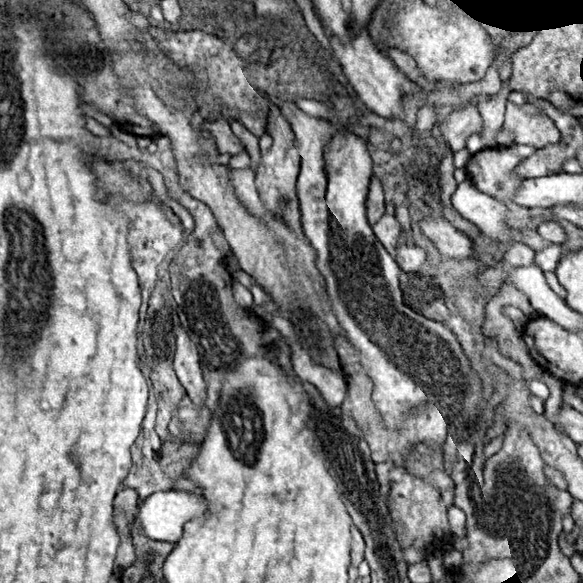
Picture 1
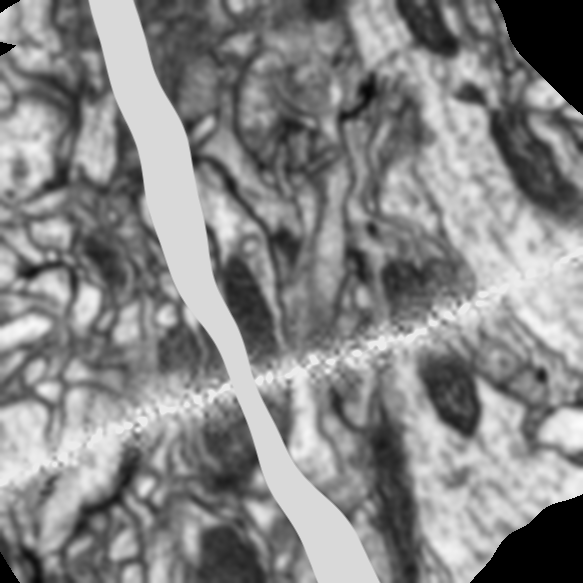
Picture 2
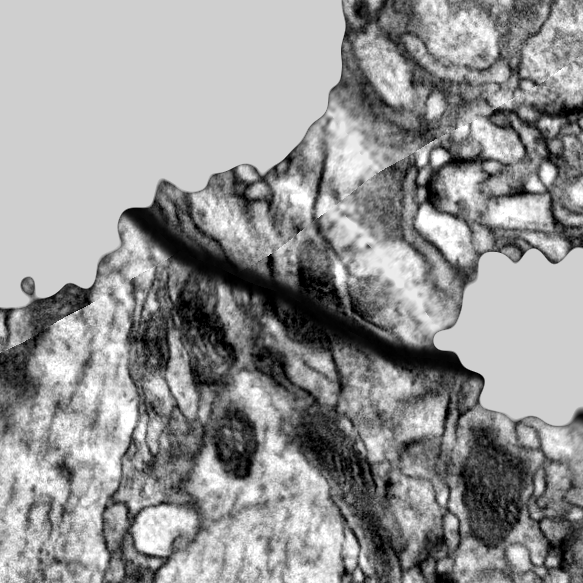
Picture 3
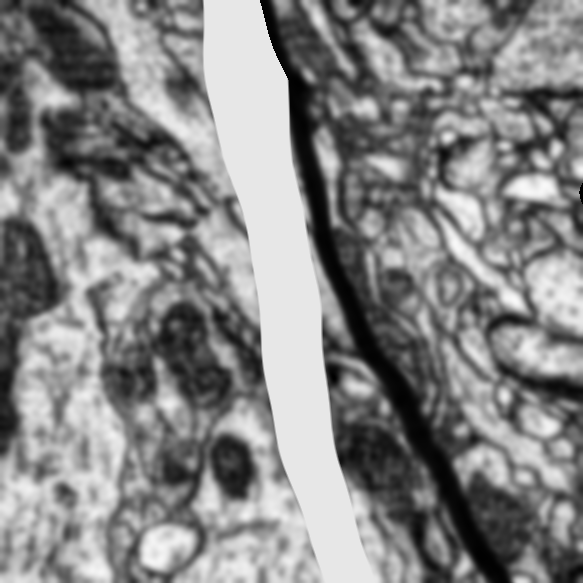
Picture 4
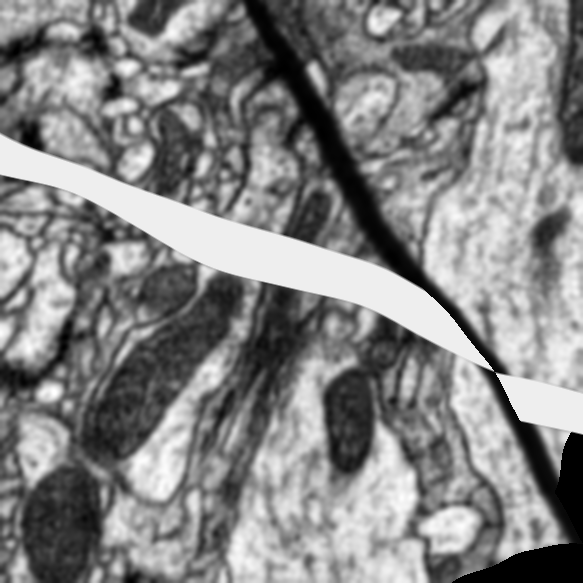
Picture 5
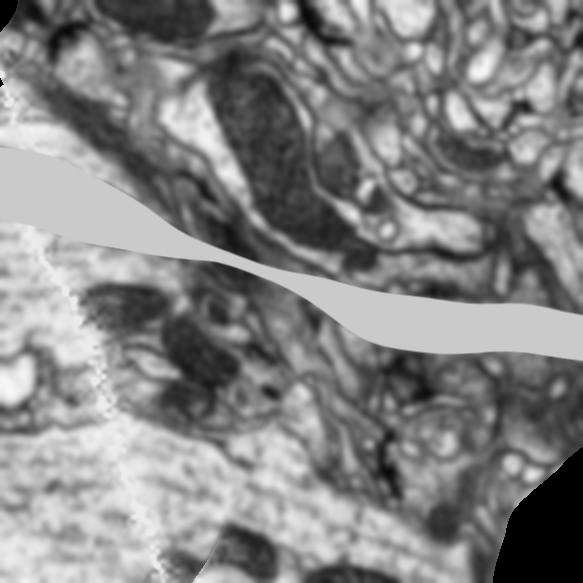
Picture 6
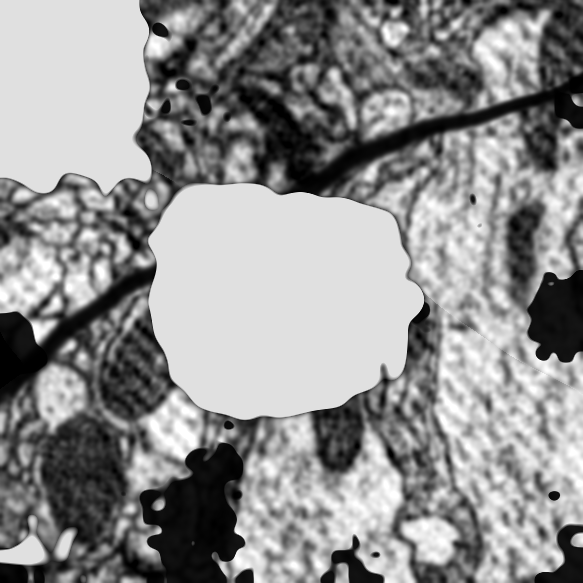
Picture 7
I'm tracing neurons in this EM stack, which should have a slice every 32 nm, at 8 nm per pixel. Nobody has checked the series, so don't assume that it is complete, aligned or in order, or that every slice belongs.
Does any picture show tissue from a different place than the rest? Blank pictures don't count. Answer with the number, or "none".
none

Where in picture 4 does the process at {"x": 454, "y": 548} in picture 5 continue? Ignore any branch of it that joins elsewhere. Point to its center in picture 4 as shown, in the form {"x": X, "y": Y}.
{"x": 163, "y": 548}

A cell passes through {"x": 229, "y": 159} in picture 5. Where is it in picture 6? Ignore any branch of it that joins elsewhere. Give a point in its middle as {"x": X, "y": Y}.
{"x": 430, "y": 199}

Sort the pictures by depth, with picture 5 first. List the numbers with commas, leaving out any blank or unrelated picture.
5, 7, 6, 2, 1, 3, 4

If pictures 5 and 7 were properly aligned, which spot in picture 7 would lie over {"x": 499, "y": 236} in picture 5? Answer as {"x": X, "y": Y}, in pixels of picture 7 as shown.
{"x": 477, "y": 228}

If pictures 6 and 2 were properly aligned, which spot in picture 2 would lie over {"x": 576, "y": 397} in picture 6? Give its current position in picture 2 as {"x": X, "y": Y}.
{"x": 144, "y": 10}

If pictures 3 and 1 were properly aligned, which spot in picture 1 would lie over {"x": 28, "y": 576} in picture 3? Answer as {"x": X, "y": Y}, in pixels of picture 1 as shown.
{"x": 40, "y": 560}

